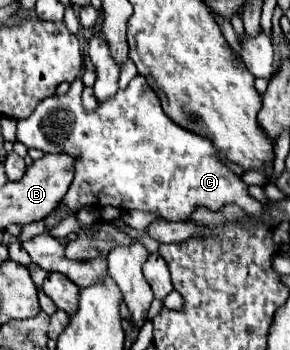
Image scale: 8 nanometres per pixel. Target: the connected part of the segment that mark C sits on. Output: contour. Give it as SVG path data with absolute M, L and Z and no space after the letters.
M136 75L128 83L128 89L118 91L112 101L98 105L94 111L84 111L80 103L82 89L84 83L78 77L64 97L54 95L44 99L32 117L18 121L16 131L16 141L26 147L42 149L44 153L64 151L78 157L74 181L62 201L74 213L84 205L112 205L122 211L138 209L172 221L188 221L198 207L220 211L224 205L236 203L246 213L252 213L254 219L272 226L266 207L256 201L248 193L248 185L222 163L214 143L170 121L162 113L160 99L144 77Z

